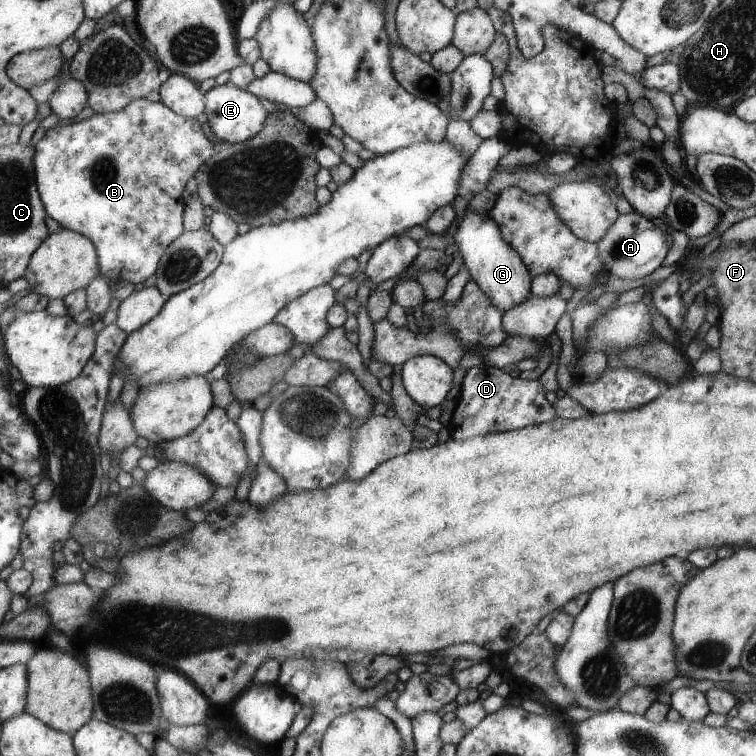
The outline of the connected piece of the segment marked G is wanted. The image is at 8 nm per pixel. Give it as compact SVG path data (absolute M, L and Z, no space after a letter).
M467 208L464 214L455 217L454 235L448 238L460 252L463 266L468 268L471 278L476 281L482 292L492 300L492 304L500 312L508 312L522 302L526 302L531 295L532 277L526 263L520 258L506 240L500 230L499 223L491 217L490 212L480 214L476 210Z

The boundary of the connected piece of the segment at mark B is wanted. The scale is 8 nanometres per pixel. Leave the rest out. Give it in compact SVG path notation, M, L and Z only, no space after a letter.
M145 98L135 99L130 105L116 112L95 113L92 117L66 126L52 127L48 129L46 138L36 145L36 172L39 179L39 191L49 215L57 220L64 228L88 235L100 250L100 266L102 275L107 280L116 282L128 282L136 286L144 282L148 276L155 274L159 269L160 258L168 249L172 241L175 241L185 230L182 228L182 214L184 214L184 200L182 190L190 176L199 172L204 162L208 162L216 154L216 144L205 126L202 126L197 119L188 118L176 114L171 107L167 107L161 100L152 102Z

